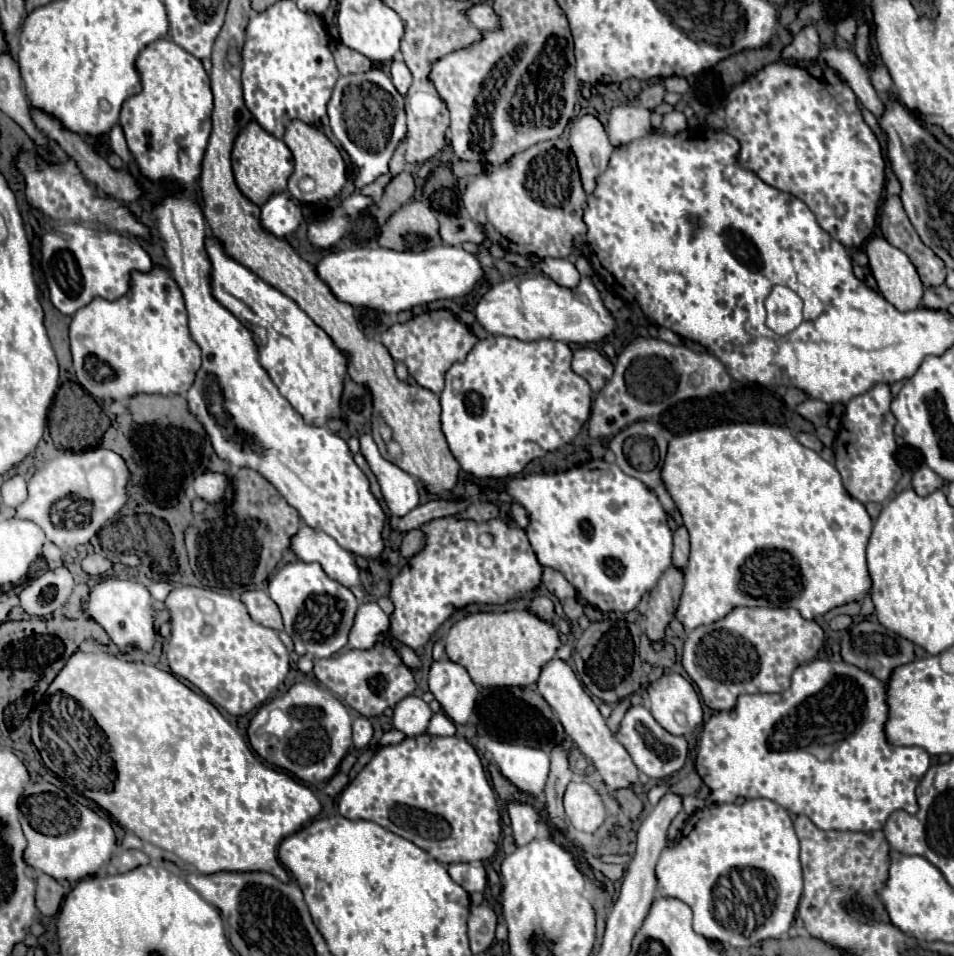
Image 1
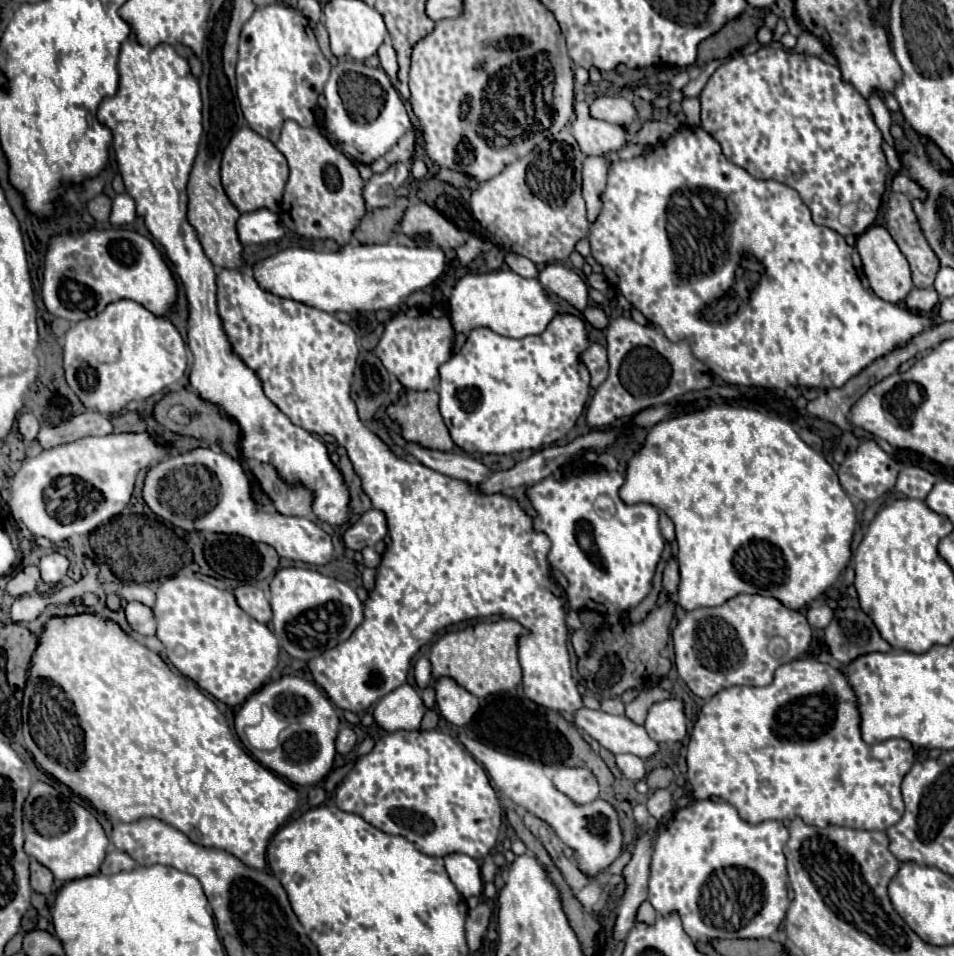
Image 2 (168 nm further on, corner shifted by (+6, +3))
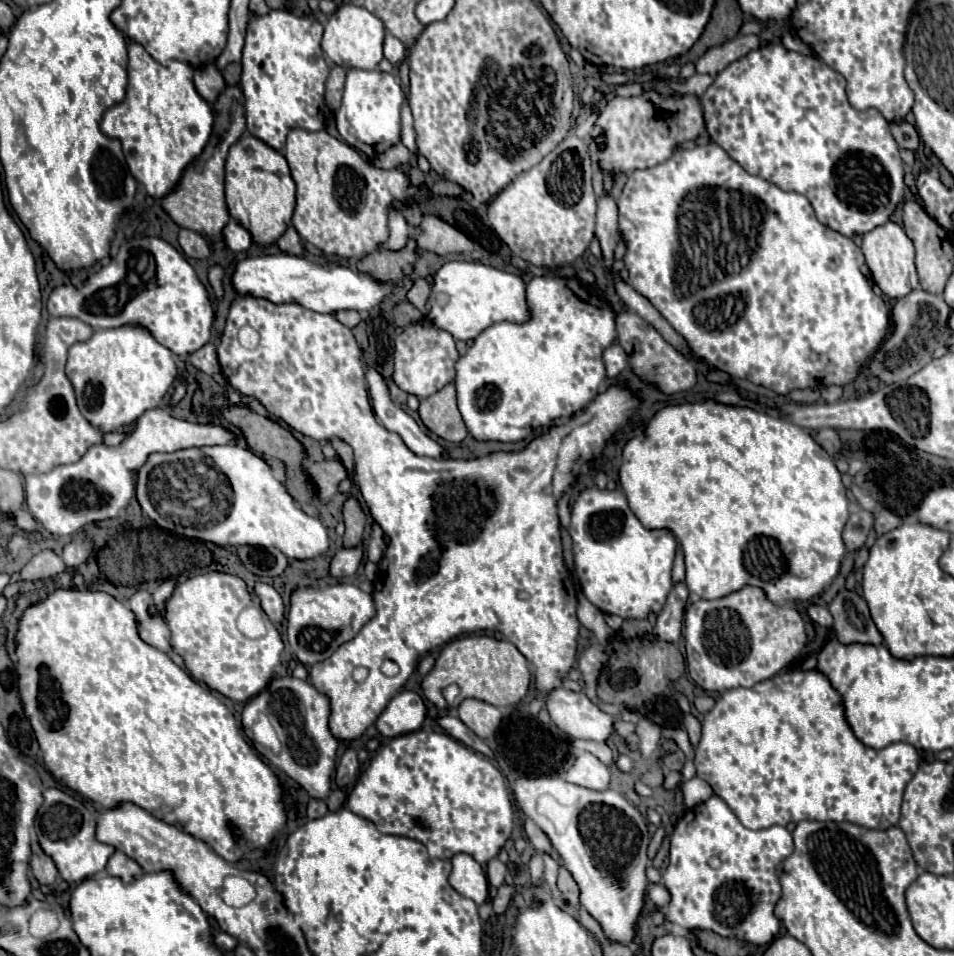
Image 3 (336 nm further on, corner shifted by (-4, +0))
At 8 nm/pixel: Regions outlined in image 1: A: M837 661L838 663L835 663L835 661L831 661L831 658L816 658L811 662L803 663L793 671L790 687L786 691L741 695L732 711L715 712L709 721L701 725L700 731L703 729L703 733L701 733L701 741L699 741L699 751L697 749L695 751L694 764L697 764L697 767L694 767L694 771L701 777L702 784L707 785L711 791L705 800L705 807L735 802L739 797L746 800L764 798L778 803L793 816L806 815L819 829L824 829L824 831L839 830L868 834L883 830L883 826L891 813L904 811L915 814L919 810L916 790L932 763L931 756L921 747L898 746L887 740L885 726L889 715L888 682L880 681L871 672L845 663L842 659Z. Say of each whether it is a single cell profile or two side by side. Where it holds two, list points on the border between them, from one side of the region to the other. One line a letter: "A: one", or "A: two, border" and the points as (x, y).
A: one

